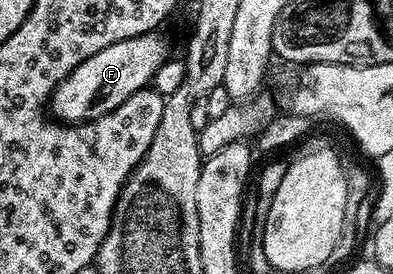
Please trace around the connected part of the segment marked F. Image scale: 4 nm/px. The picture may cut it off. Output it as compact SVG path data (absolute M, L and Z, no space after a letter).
M156 32L114 42L114 46L106 46L106 50L90 54L86 62L79 64L53 90L51 115L65 124L82 124L94 118L102 118L102 114L110 114L110 110L122 106L122 102L126 102L130 94L149 87L154 74L158 74L158 66L165 64L169 58L168 44Z

